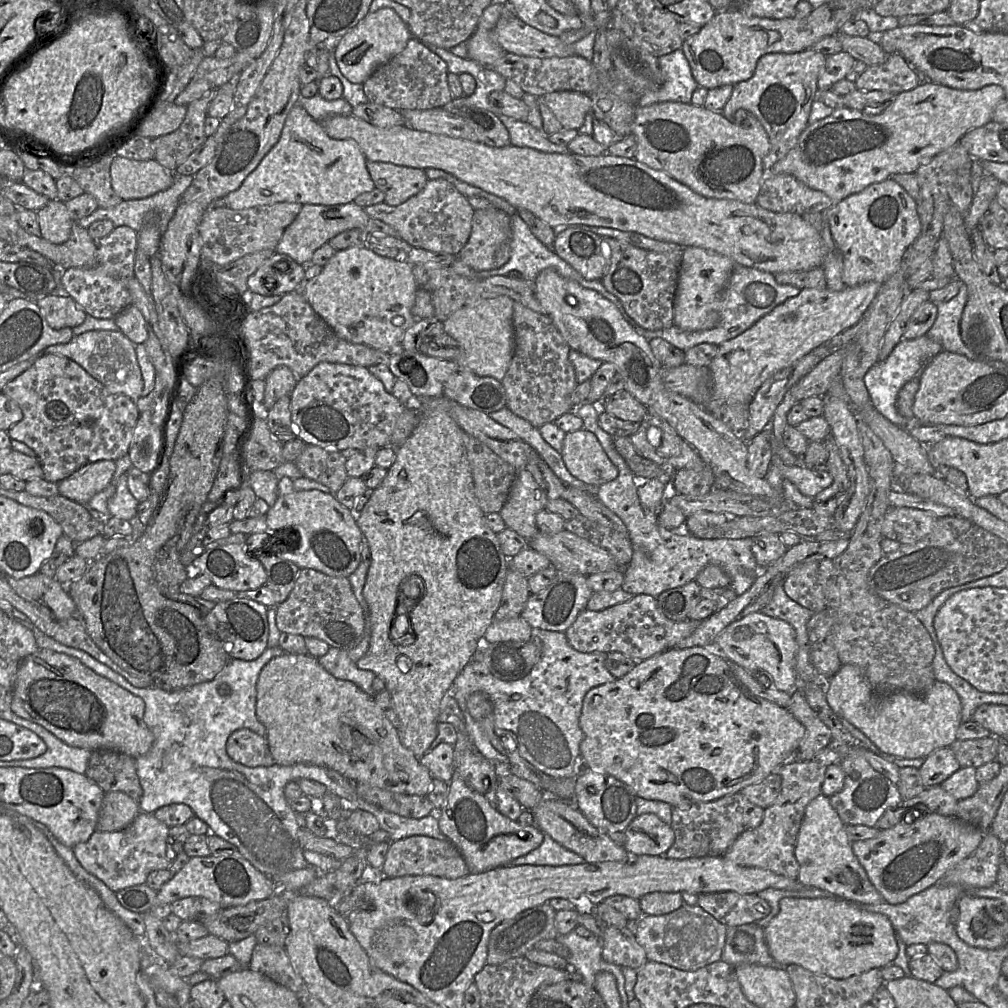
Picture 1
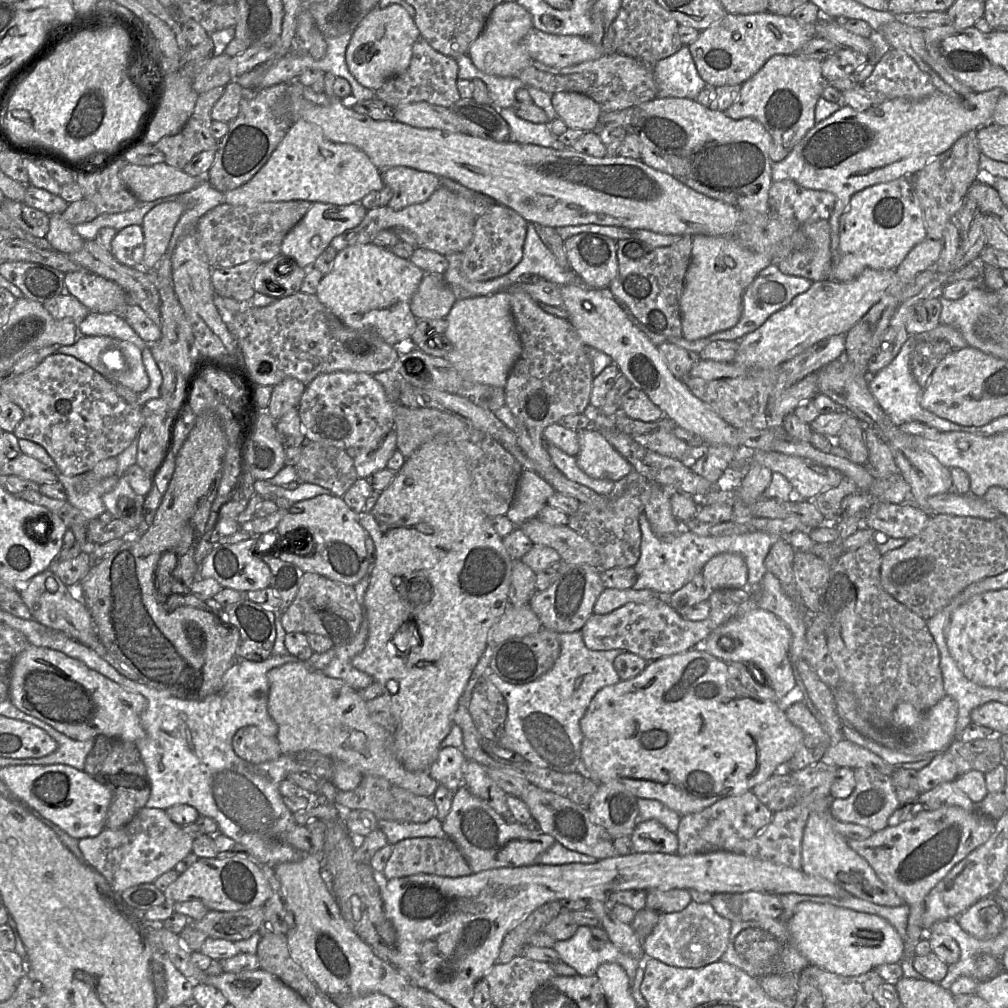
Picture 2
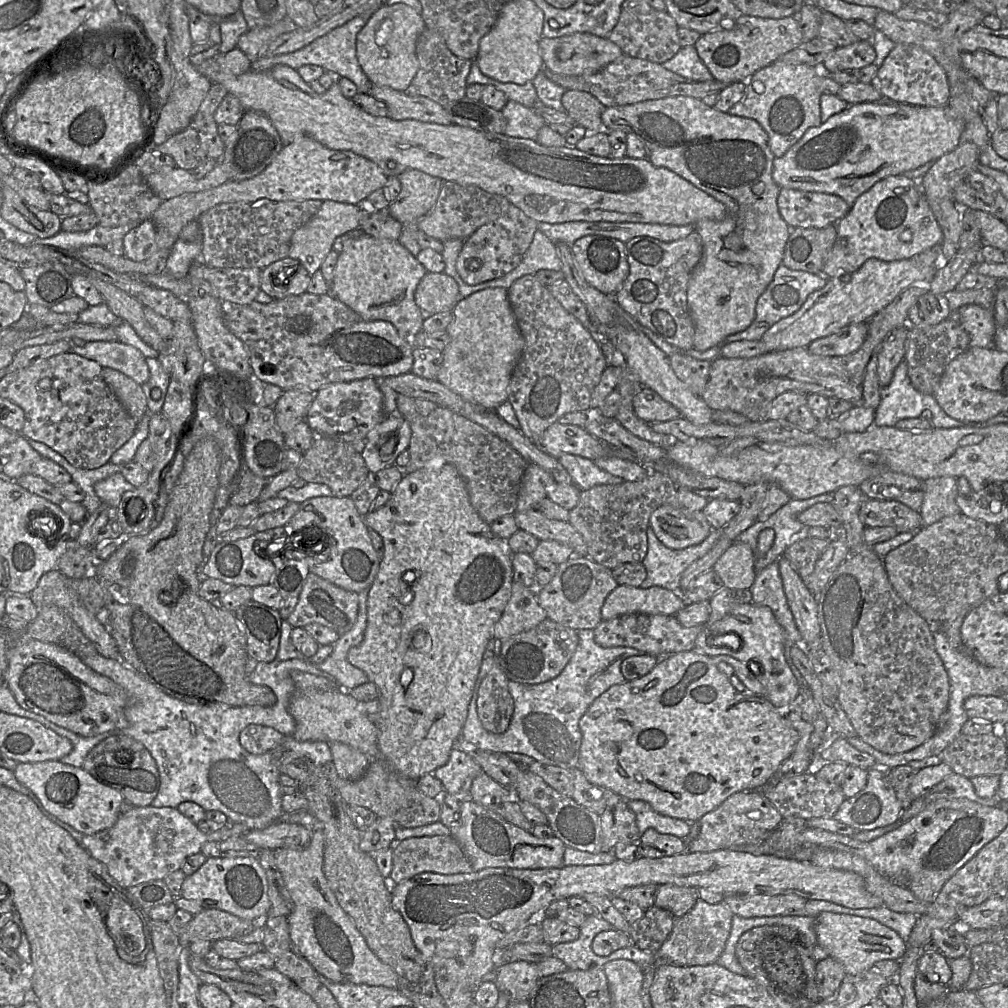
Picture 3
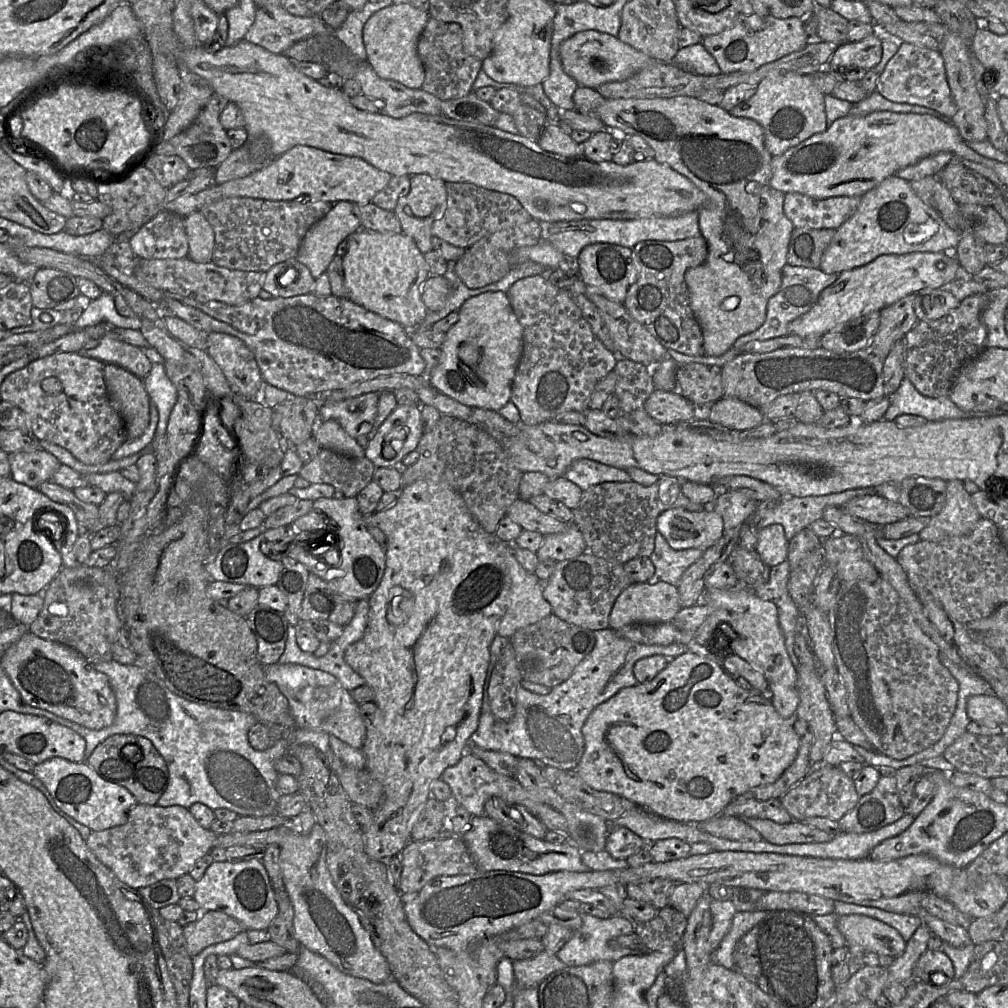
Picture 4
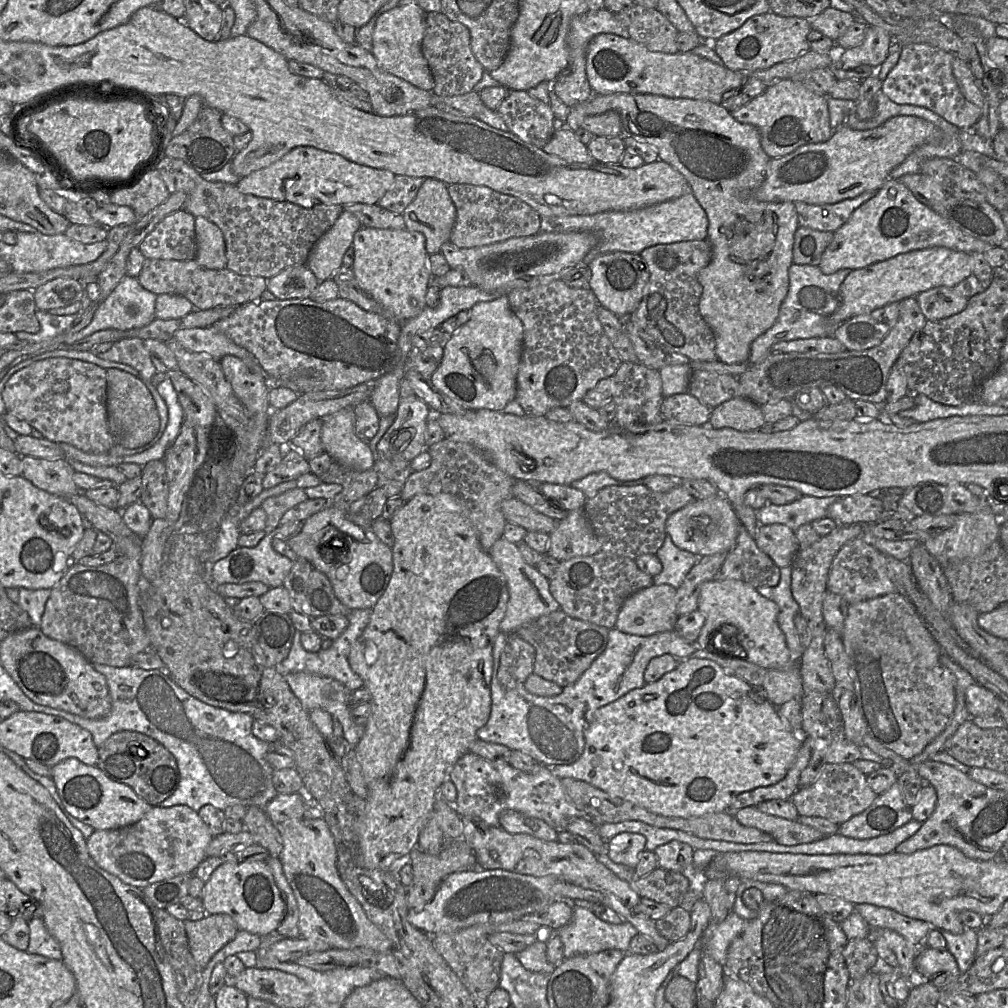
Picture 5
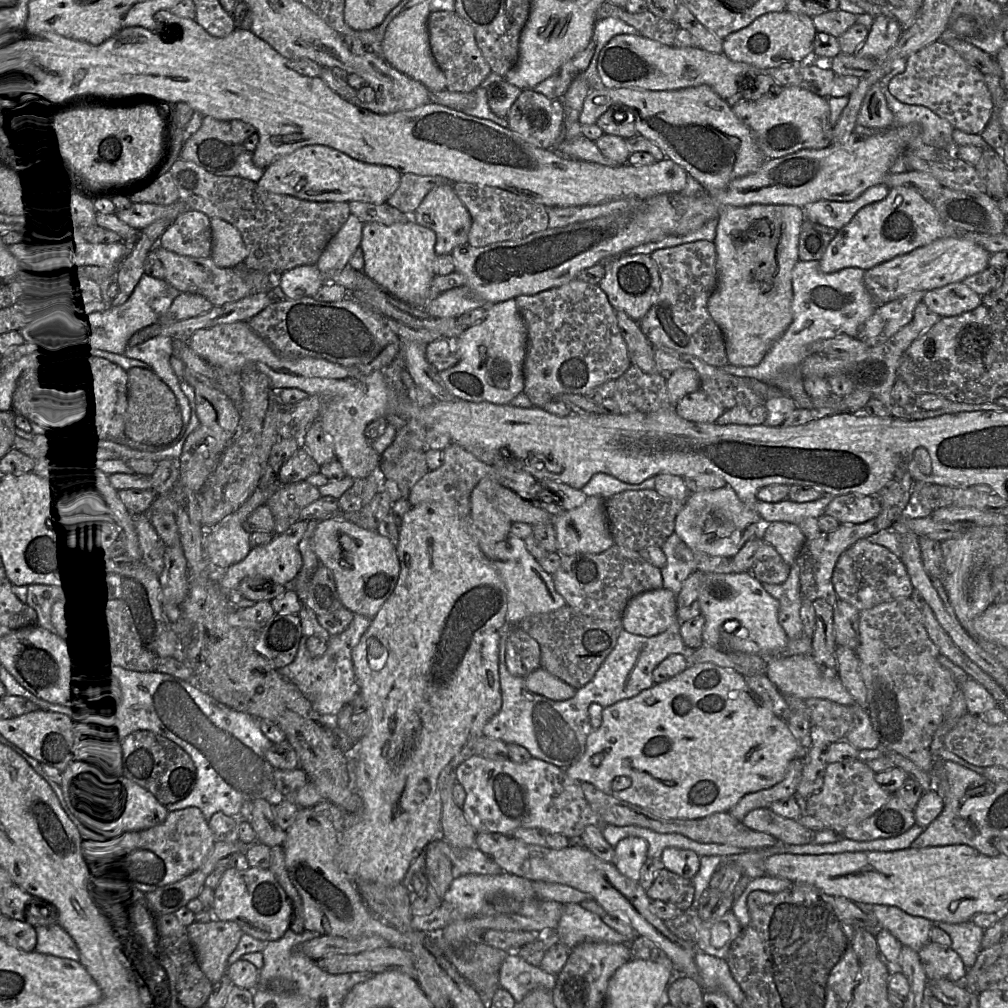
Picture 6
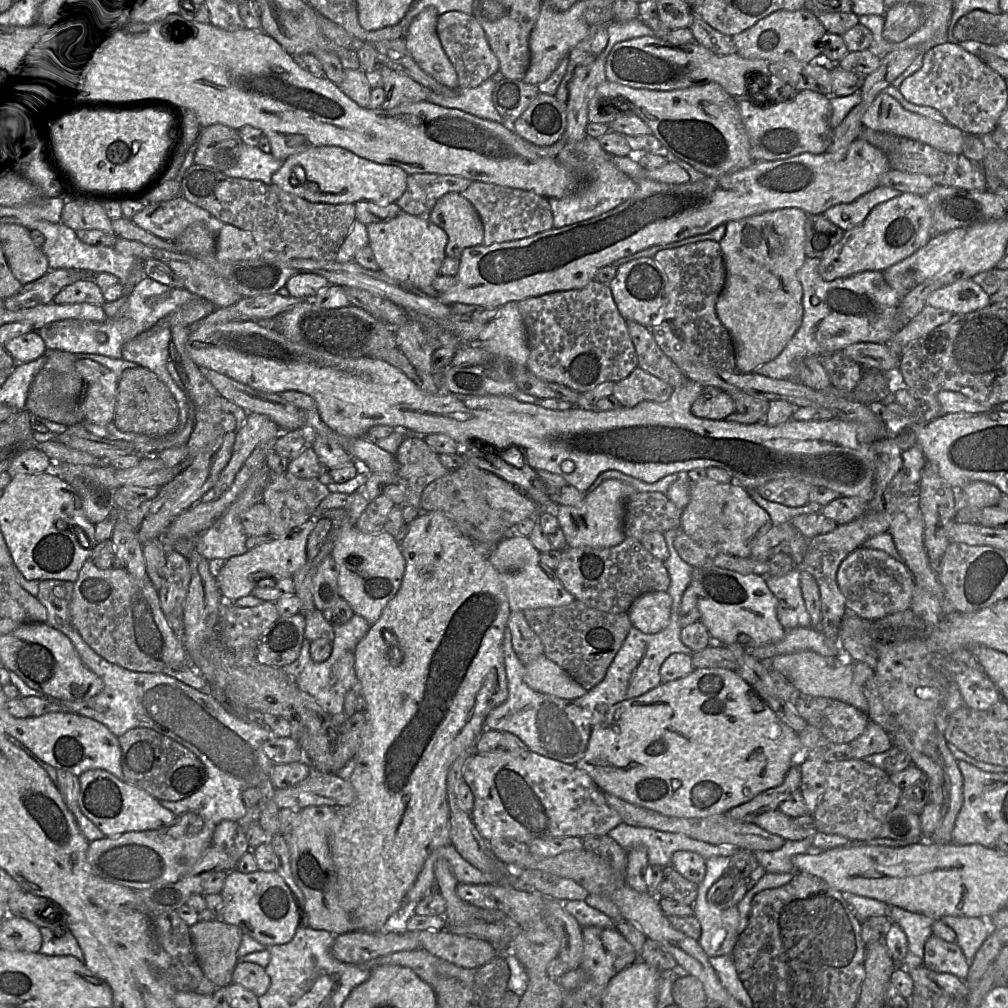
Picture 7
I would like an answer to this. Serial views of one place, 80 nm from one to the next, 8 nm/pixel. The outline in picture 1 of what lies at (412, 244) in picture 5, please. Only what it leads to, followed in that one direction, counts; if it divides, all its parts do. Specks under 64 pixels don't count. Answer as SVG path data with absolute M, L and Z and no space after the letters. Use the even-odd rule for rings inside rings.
M355 246L337 251L320 275L309 281L303 297L338 337L391 354L399 349L405 332L417 320L412 314L417 290L412 265L408 261L382 257L367 247Z

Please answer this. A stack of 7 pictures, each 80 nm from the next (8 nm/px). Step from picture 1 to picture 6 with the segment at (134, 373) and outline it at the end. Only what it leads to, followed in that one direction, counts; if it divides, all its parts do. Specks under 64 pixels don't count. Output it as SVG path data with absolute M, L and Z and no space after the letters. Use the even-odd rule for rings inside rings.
M158 335L135 345L127 342L122 355L144 362L170 388L174 396L175 393L178 395L183 408L183 424L185 425L189 421L191 409L186 396L181 391L180 381L170 366L172 341L170 337Z

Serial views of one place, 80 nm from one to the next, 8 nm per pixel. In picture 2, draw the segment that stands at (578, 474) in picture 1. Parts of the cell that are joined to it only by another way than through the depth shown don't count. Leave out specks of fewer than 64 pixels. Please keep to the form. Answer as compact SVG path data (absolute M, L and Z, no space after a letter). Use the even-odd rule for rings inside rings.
M594 428L577 431L577 465L594 479L620 480L634 470L632 465Z

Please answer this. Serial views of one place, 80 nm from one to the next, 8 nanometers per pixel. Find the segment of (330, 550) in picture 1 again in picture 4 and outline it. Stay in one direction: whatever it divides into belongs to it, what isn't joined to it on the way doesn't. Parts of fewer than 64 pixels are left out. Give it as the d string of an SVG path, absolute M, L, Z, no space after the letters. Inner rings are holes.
M319 498L313 501L312 509L290 525L290 535L302 529L299 542L288 542L303 557L292 557L304 564L310 573L325 580L337 593L350 601L359 601L369 596L379 586L385 569L386 555L379 543L369 533L359 511L357 499ZM331 549L339 552L339 562L329 565L323 554Z

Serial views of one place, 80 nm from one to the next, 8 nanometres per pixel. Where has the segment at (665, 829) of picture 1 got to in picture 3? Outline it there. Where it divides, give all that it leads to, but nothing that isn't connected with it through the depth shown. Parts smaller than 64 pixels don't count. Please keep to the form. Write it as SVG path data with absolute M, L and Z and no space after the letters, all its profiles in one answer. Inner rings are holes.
M648 828L642 833L637 844L640 854L647 858L678 855L686 850L684 839L672 834L662 834L654 828Z

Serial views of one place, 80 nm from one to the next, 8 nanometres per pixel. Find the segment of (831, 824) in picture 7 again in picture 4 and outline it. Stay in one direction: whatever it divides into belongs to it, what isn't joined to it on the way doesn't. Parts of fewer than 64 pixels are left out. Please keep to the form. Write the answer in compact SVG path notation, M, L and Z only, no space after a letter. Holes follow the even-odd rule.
M824 763L813 767L779 799L794 820L803 821L809 817L820 816L838 821L856 805L859 797L852 776L836 765Z

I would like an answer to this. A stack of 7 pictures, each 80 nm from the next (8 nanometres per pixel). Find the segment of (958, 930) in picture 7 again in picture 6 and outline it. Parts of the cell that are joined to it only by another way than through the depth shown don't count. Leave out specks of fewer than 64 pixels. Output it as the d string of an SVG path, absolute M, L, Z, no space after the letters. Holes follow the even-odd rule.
M942 921L933 922L944 930L951 938L951 948L961 957L966 969L970 969L977 958L981 949L981 941L984 929L974 924L972 921L966 921L958 924L951 924Z

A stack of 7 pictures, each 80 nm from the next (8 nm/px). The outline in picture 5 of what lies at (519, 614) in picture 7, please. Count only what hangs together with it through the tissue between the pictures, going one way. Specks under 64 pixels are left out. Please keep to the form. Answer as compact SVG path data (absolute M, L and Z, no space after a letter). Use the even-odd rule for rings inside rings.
M516 632L507 634L497 670L497 679L502 687L511 690L524 683L533 673L534 661L534 647Z

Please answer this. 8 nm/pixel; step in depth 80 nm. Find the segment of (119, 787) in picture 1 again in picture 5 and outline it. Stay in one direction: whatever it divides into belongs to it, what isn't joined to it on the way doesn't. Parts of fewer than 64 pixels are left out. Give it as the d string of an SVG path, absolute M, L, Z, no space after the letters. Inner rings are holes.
M119 731L98 748L96 765L110 779L131 787L151 806L159 805L177 789L180 775L175 757L153 738L136 731Z

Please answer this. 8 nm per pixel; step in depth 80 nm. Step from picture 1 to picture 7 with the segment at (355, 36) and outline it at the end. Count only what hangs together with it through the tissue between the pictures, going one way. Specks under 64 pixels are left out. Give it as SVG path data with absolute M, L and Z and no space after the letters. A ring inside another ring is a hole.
M434 7L426 8L413 18L403 37L407 50L423 71L440 84L456 89L458 76L437 35L437 17Z

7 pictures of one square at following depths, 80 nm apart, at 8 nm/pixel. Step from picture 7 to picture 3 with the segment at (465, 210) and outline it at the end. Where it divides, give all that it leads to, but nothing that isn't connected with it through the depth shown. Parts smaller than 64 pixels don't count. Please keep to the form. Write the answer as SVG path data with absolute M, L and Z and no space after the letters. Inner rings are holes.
M416 169L405 170L397 178L401 191L387 210L402 224L398 241L416 257L422 250L416 240L419 219L434 207L443 180Z

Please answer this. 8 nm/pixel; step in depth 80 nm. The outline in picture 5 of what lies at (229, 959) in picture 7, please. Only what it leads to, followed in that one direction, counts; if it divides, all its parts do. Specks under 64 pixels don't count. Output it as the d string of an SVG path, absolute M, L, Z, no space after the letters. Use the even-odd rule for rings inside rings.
M208 914L201 920L184 921L188 946L194 961L203 969L212 957L240 930L227 914Z

